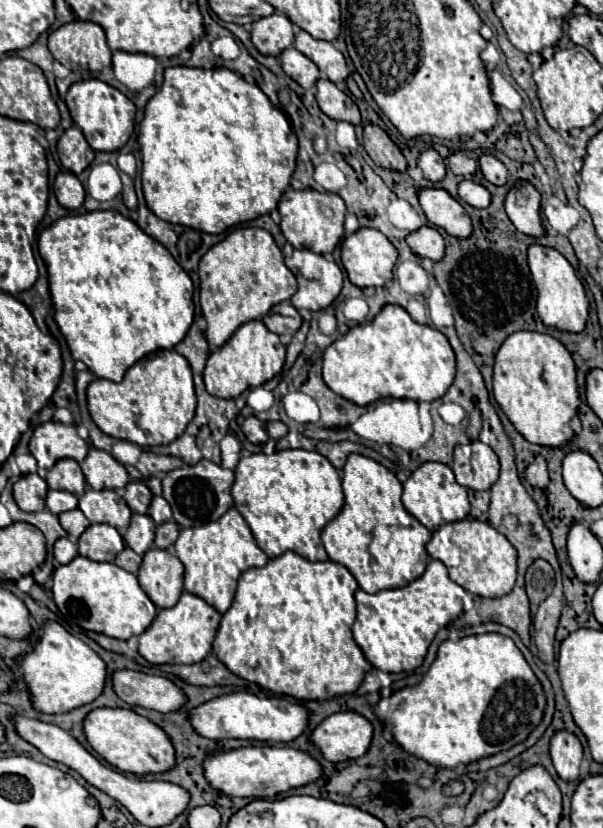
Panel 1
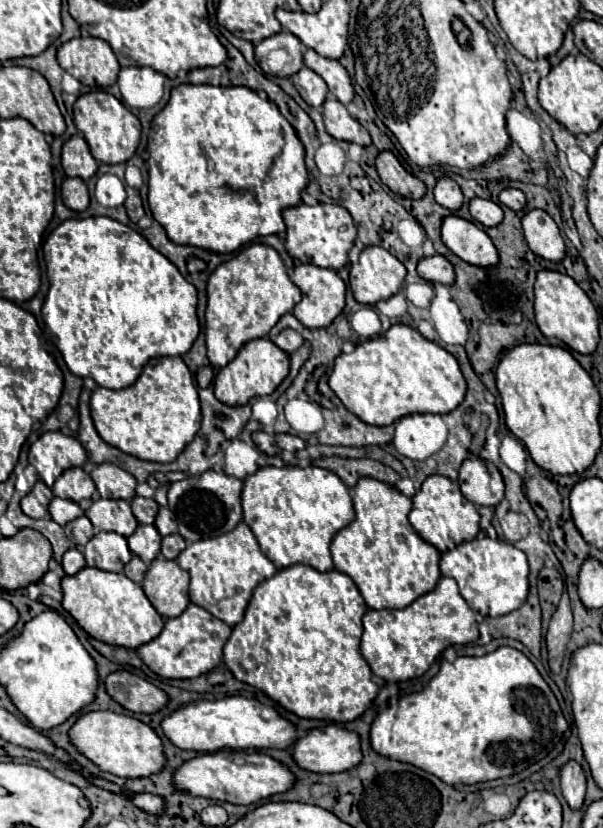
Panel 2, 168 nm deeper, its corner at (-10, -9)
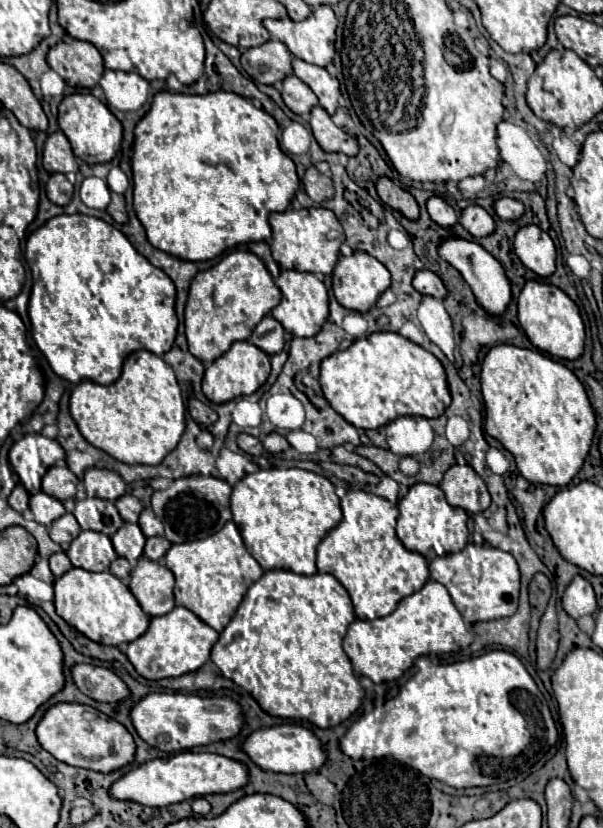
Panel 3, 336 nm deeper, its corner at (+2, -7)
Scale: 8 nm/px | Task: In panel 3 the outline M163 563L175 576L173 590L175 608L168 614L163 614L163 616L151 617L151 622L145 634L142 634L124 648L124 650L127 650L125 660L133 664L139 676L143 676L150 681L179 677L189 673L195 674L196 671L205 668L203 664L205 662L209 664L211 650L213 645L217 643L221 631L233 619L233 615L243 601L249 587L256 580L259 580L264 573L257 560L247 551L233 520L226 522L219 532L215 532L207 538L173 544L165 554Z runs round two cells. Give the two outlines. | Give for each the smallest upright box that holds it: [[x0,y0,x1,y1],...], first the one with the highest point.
[[163,520,264,633],[124,605,220,681]]

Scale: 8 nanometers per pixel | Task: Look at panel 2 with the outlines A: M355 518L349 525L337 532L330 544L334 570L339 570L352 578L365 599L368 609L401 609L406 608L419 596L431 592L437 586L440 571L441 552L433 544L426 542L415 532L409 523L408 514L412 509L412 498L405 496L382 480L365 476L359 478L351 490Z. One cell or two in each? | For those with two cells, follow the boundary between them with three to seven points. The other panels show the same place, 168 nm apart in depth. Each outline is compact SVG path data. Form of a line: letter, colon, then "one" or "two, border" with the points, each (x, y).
A: one

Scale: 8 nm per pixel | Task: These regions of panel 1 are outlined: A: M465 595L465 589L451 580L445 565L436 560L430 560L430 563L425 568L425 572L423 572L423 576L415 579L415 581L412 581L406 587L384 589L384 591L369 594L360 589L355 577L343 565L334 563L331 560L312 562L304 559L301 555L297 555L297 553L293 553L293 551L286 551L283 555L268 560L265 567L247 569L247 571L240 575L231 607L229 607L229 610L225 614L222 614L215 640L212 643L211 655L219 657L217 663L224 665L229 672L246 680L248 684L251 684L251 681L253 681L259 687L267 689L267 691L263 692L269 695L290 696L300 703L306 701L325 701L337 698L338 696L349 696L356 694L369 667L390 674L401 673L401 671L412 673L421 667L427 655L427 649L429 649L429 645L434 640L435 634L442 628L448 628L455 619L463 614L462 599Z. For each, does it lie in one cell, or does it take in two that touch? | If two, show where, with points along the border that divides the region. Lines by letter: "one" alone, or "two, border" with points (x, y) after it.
A: two, border (359, 587), (353, 595), (355, 618), (351, 625), (351, 631), (354, 642), (369, 666)

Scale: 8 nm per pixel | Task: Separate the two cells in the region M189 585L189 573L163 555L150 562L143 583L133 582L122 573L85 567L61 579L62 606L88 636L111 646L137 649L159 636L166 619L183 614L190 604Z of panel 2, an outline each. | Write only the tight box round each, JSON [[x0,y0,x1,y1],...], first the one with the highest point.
[[142,556,190,619],[61,567,166,649]]

